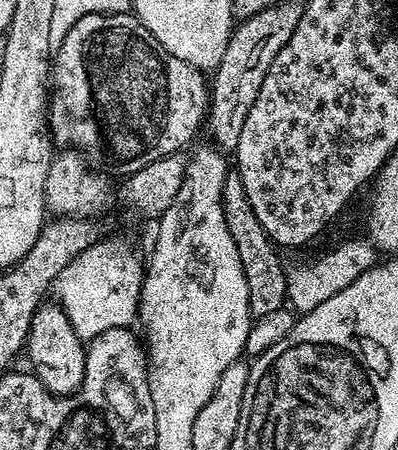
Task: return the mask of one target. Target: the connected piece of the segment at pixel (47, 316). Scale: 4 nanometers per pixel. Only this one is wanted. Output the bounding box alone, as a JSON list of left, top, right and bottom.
[25,303,86,397]

